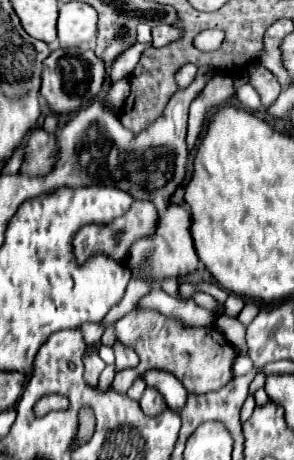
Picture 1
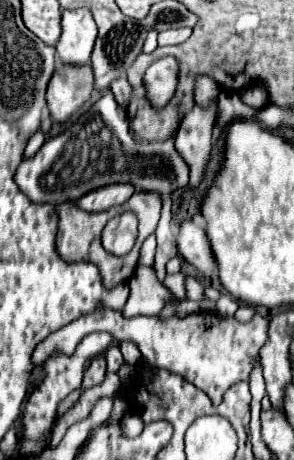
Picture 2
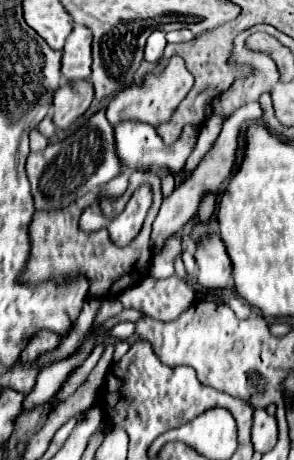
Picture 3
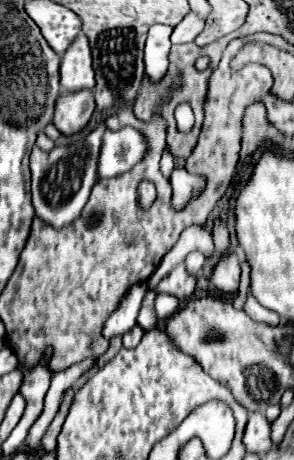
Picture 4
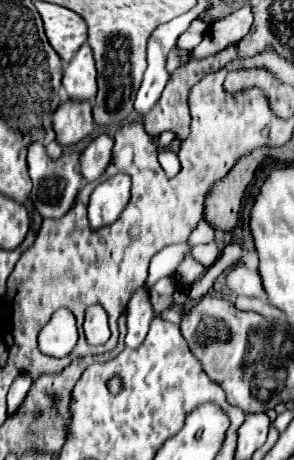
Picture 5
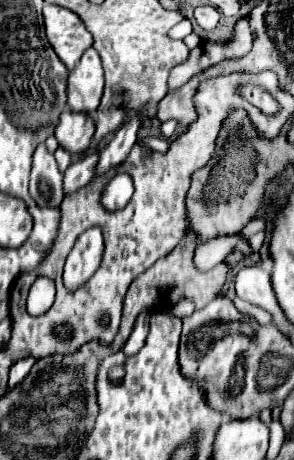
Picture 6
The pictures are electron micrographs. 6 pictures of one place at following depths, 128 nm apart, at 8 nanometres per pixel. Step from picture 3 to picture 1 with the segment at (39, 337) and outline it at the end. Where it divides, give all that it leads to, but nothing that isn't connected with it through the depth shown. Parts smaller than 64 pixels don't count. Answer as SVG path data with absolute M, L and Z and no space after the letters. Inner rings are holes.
M134 310L114 322L114 332L116 332L117 340L134 348L139 354L139 364L136 368L116 373L112 388L119 393L126 394L134 380L148 368L168 370L184 384L186 390L196 394L216 392L234 378L232 366L236 362L238 352L218 328L182 326L180 322L160 314L158 310ZM98 322L98 324L82 324L82 326L80 326L80 332L82 332L84 340L86 340L90 346L100 342L104 330L106 330L106 326L102 326L102 322Z

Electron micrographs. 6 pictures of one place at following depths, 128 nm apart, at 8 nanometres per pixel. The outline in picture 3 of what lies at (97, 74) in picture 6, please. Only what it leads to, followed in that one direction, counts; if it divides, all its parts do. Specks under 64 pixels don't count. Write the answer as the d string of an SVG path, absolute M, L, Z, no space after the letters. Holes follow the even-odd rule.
M76 24L62 50L62 76L68 82L90 78L90 64L92 64L90 44L92 44L92 32Z

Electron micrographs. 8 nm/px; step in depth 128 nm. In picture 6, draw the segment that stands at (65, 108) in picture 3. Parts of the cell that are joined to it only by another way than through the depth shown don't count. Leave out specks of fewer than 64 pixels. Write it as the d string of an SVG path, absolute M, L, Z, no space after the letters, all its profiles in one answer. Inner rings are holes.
M66 110L60 116L54 136L66 152L70 152L74 156L84 154L94 136L94 120L88 114L78 114L78 112Z

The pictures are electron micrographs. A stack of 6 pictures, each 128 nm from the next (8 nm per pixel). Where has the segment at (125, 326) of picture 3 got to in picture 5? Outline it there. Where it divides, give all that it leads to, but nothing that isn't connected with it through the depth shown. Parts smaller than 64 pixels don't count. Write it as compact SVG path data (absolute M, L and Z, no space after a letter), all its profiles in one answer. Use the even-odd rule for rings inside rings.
M164 277L150 289L150 302L155 317L171 306L172 295L175 289L173 282L175 282L173 277Z

